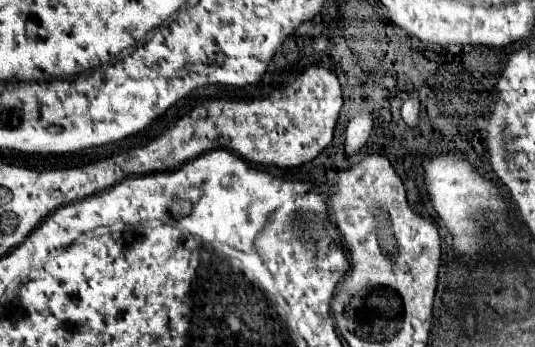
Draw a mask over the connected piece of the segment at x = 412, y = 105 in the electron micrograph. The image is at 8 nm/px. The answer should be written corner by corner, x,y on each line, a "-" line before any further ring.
412,94
404,106
402,106
402,118
408,126
416,126
418,124
418,96

